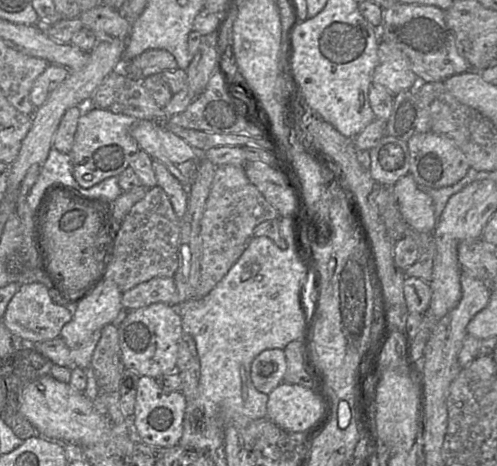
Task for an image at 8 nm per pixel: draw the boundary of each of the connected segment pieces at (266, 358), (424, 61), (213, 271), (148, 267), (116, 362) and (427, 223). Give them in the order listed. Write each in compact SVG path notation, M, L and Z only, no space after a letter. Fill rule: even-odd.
M266 349L259 353L251 363L251 382L255 389L268 395L283 382L286 367L283 349Z
M397 3L383 9L381 41L391 42L400 49L407 57L411 70L426 83L444 82L453 75L472 70L456 47L454 35L446 24L445 11L435 6Z
M243 165L216 166L200 223L200 277L190 300L198 300L208 295L247 248L254 237L254 228L263 221L275 218L280 218L278 212L248 179Z
M159 186L150 188L144 198L131 208L123 221L117 226L112 249L110 249L109 244L105 278L114 281L121 293L124 293L155 277L173 277L178 268L179 239L180 219L176 216L167 194Z
M108 324L102 329L90 365L94 370L98 385L97 397L92 402L100 413L106 415L105 396L119 391L119 382L125 369L117 325Z
M411 174L399 178L392 186L402 218L409 228L418 232L432 233L437 218L432 198L415 182Z

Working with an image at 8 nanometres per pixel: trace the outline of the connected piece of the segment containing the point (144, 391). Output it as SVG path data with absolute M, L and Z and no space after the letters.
M140 375L133 413L134 438L147 445L175 446L183 434L187 404L185 396L180 391L164 390L156 379Z

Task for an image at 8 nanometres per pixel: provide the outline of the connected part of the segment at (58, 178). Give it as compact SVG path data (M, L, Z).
M51 148L45 162L41 166L36 182L32 185L27 195L27 203L33 212L39 203L44 189L54 182L80 188L80 185L73 177L71 157L56 148Z

